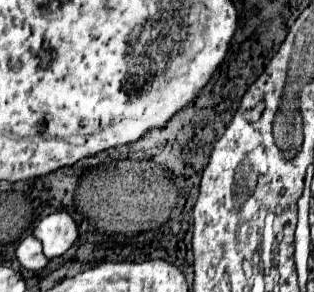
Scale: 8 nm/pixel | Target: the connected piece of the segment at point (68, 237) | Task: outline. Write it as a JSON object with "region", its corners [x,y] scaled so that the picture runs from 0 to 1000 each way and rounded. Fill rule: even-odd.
{"region":[[[217,726],[153,733],[102,795],[140,842],[153,890],[197,877],[248,815],[248,774]]]}

